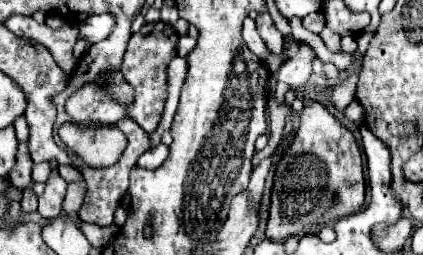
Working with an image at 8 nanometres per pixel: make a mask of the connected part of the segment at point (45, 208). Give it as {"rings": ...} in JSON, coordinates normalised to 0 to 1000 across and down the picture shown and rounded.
{"rings":[[[118,631],[123,678],[106,722],[106,753],[92,769],[92,824],[106,847],[106,863],[135,847],[139,831],[139,800],[154,776],[154,706],[144,706],[137,675],[137,635]]]}

